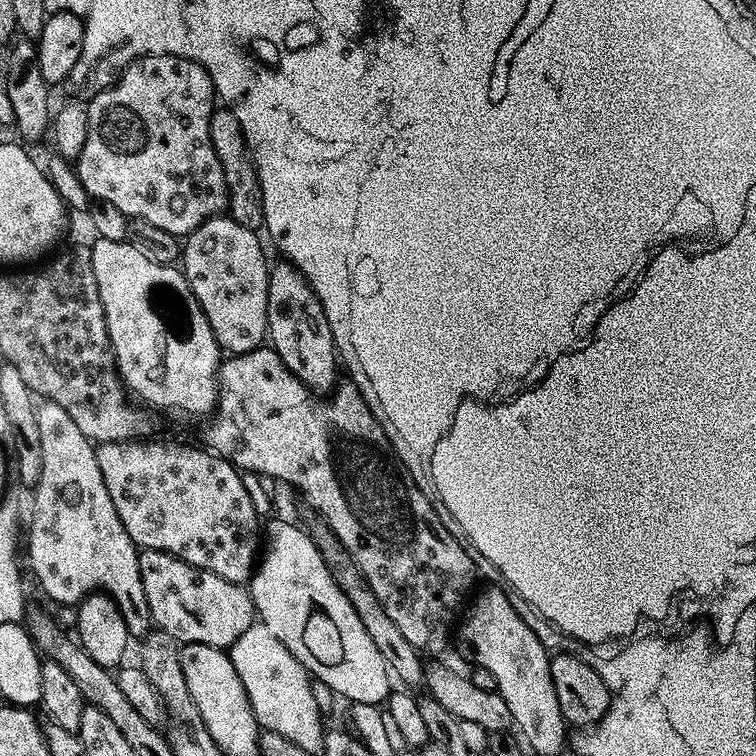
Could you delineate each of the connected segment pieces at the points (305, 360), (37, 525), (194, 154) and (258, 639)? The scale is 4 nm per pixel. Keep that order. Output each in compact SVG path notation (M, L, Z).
M273 263L268 273L267 339L278 358L308 389L317 394L331 393L338 383L338 353L324 307L293 264L279 263Z
M41 403L36 408L36 416L41 438L42 474L40 481L34 485L35 499L30 507L32 525L28 528L28 564L41 590L60 604L76 606L94 592L106 593L118 606L129 637L139 642L154 628L150 606L146 606L146 590L142 590L140 552L130 534L126 534L126 526L122 526L122 518L118 518L114 502L110 502L106 482L102 482L102 470L98 470L93 441L78 430L74 418L70 418L62 406Z
M141 56L133 64L129 64L120 73L115 84L110 85L106 91L91 97L88 109L88 133L86 134L86 146L82 154L74 162L76 176L80 184L96 200L114 206L120 211L121 217L145 220L152 226L168 231L177 238L187 238L202 222L206 222L211 216L219 216L228 207L228 183L222 170L222 162L212 145L210 138L210 122L217 103L216 88L212 79L208 76L201 64L193 60L187 60L181 56Z
M259 622L251 624L246 634L242 634L242 638L232 643L230 655L234 670L246 690L248 701L256 715L256 722L261 729L264 732L282 734L282 738L294 742L294 746L306 750L309 754L319 753L324 746L326 728L325 725L320 725L320 704L312 693L313 681L310 679L310 673L302 667L298 658L294 658L294 654L290 654L290 650L286 650L286 646L282 646L282 642L278 642L278 638L274 638L274 634L270 634L270 630L266 630L266 626Z

